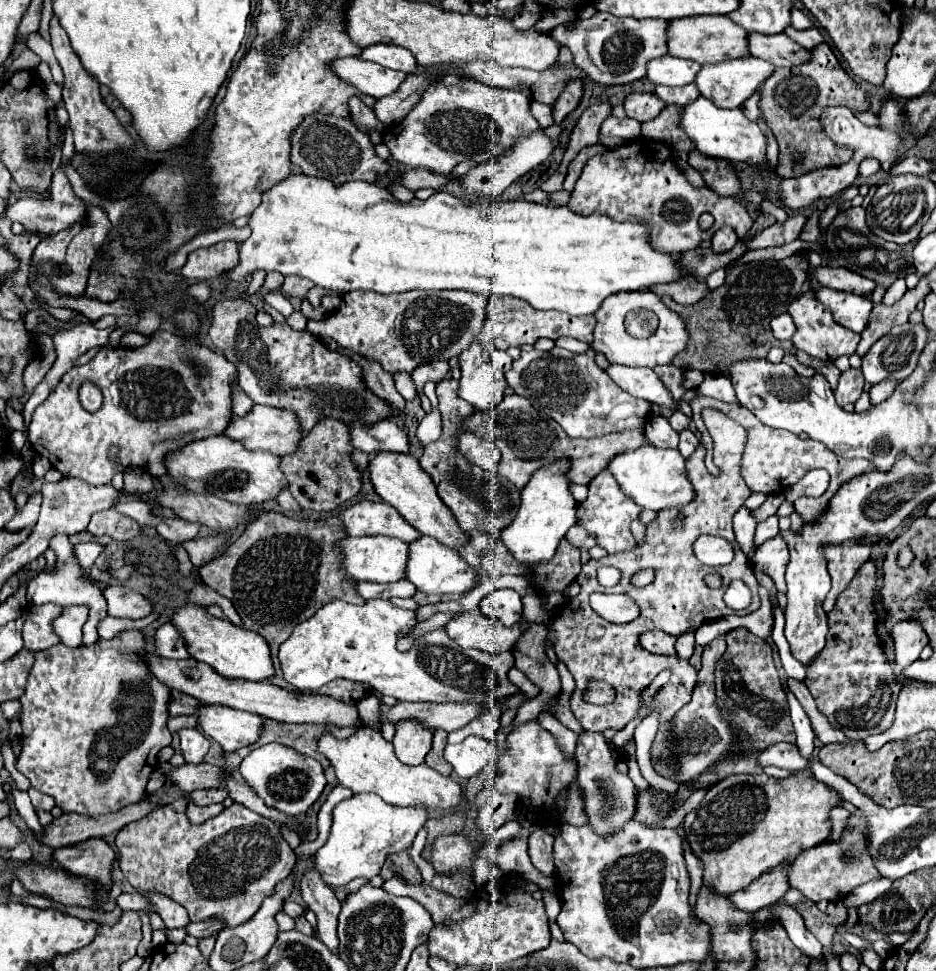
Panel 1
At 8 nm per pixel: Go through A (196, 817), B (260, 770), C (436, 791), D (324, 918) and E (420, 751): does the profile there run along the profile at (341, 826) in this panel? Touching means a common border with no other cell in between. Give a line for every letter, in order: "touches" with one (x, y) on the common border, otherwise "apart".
A: apart
B: apart
C: touches (389, 803)
D: touches (322, 879)
E: apart

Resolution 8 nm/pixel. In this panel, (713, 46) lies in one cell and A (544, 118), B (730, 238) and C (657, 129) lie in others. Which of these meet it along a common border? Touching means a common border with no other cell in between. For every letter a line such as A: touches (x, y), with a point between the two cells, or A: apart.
A: apart
B: apart
C: apart

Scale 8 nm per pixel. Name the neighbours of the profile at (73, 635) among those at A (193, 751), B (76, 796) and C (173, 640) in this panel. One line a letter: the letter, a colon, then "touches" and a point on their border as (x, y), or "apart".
A: apart
B: touches (68, 646)
C: apart

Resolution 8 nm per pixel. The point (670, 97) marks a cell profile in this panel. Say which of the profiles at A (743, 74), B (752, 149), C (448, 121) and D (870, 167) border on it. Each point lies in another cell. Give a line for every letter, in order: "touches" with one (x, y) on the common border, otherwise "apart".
A: touches (697, 88)
B: touches (690, 102)
C: apart
D: apart

